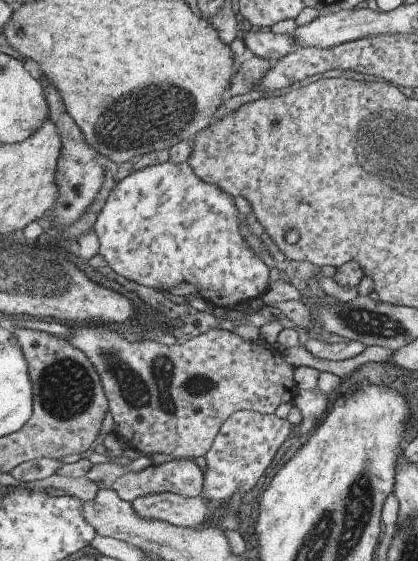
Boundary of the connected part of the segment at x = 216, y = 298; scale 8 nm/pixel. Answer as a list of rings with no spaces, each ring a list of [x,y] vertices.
[[[170,161],[136,170],[115,184],[94,223],[100,254],[110,268],[142,286],[176,288],[182,282],[198,288],[198,294],[216,307],[234,309],[236,304],[261,298],[270,284],[270,270],[240,234],[240,218],[234,197],[216,184],[204,182],[188,163]]]

